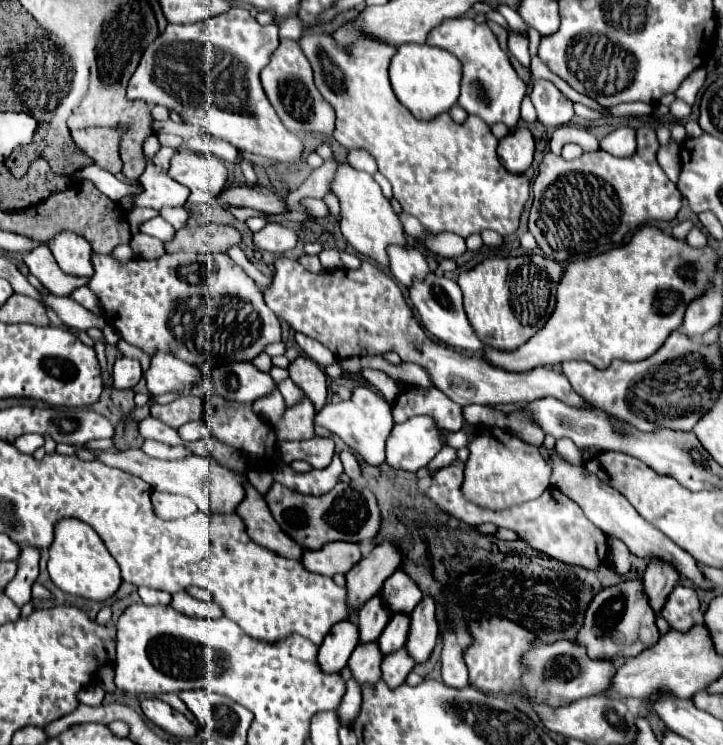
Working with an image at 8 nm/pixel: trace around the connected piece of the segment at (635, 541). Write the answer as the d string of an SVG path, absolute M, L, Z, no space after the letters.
M539 445L539 451L547 459L547 463L551 463L551 485L557 487L559 491L563 491L567 497L571 497L583 509L585 517L593 525L597 525L605 535L615 535L617 539L621 539L631 549L631 553L637 557L649 557L649 559L659 557L659 559L669 561L687 579L691 579L699 587L705 587L703 575L697 569L697 561L687 551L677 547L671 539L667 539L667 535L663 535L659 529L655 529L651 523L647 523L641 515L637 515L635 507L617 489L603 483L601 479L595 479L595 475L587 475L583 465L569 463L561 455L557 455L555 449L545 449L543 445Z

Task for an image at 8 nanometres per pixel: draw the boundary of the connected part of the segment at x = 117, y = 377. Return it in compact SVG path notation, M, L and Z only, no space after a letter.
M119 357L113 365L113 387L115 389L133 389L143 377L141 363L137 359Z

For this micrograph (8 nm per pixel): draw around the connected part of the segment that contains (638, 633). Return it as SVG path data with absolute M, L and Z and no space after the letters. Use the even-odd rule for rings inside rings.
M635 575L595 595L585 613L585 623L577 635L577 643L587 649L591 659L635 657L659 639L655 617L657 613L647 603L647 593L643 591L641 575Z

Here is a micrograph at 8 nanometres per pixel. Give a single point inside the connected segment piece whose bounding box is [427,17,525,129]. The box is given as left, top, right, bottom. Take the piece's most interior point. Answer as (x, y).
(490, 88)

